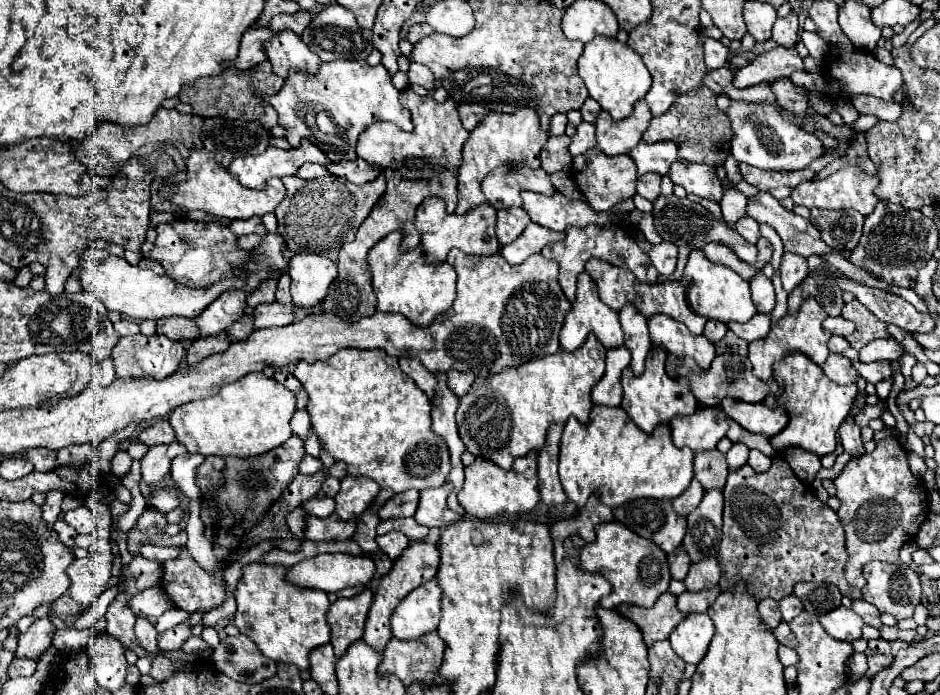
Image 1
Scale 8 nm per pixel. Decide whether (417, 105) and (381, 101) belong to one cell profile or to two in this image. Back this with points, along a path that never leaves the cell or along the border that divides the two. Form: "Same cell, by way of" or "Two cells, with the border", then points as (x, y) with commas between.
Two cells, with the border (358, 157), (355, 148), (359, 134), (371, 124), (386, 122), (397, 125), (398, 129), (412, 131), (411, 115), (409, 110), (400, 103), (400, 92)

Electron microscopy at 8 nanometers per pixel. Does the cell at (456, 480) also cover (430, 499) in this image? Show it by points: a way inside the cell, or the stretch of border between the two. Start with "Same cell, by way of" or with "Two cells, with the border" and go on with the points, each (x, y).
Two cells, with the border (447, 481), (452, 484), (452, 492), (447, 500), (448, 507), (464, 517)

